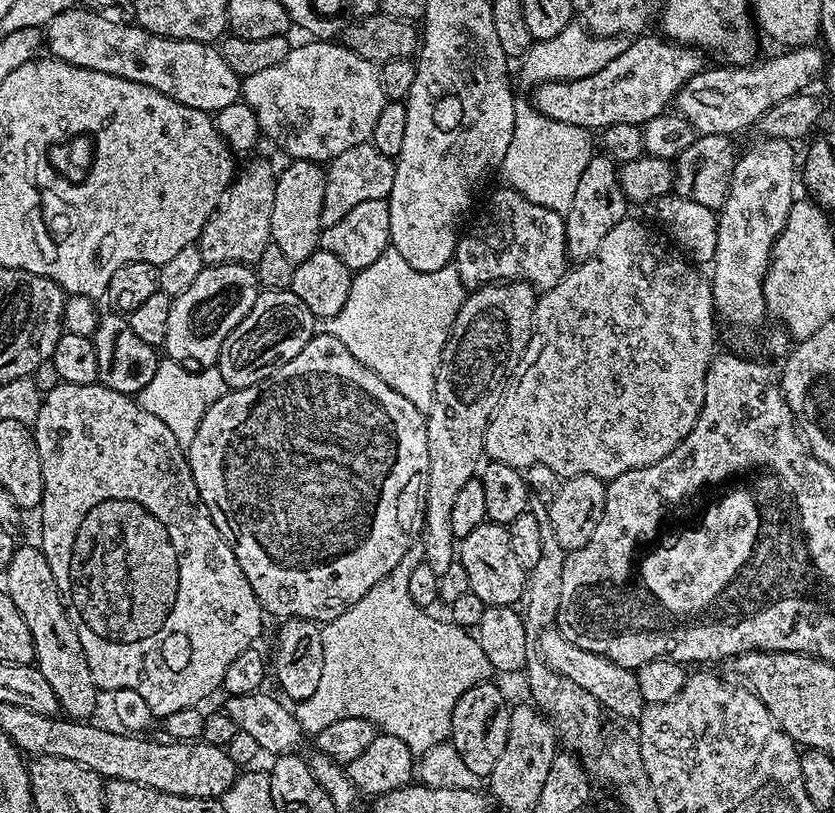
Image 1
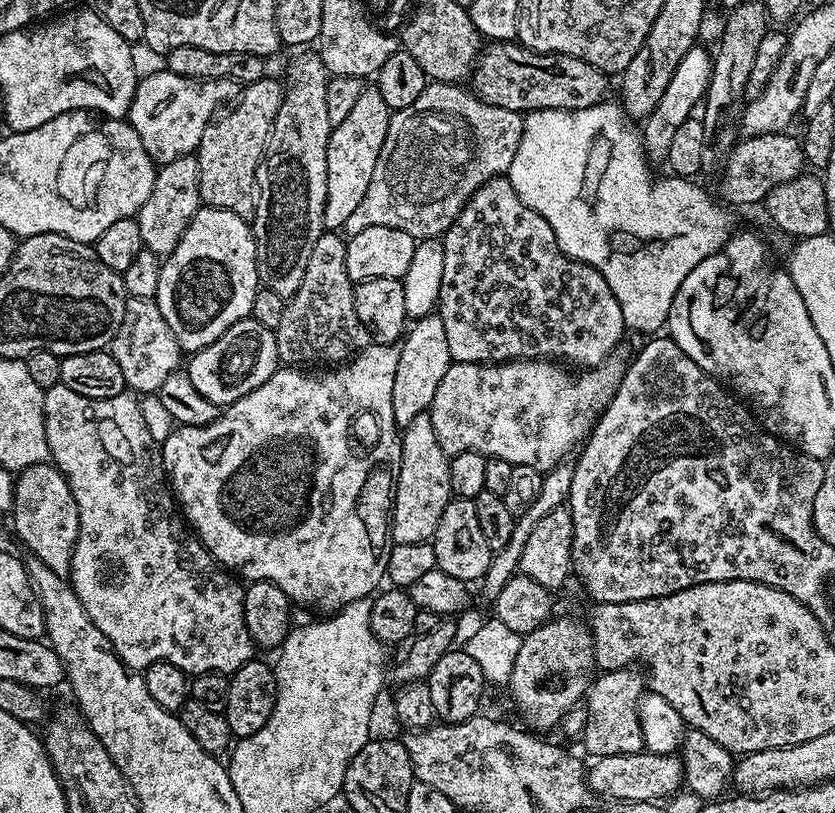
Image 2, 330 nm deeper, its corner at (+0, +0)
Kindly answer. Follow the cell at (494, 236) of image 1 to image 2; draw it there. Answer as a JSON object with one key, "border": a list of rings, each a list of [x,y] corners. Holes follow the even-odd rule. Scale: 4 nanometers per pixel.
{"border":[[[507,175],[495,176],[468,199],[464,209],[458,214],[458,218],[444,232],[442,237],[444,243],[444,256],[439,257],[442,270],[442,288],[440,290],[440,302],[438,314],[442,318],[442,326],[446,326],[446,346],[450,346],[450,354],[453,361],[458,364],[490,364],[506,360],[538,360],[545,359],[553,362],[563,362],[576,370],[587,370],[597,368],[603,364],[609,356],[617,351],[620,339],[626,335],[624,319],[622,318],[622,306],[618,306],[618,298],[614,298],[614,290],[606,286],[606,278],[598,274],[589,264],[583,264],[572,260],[560,249],[554,238],[554,230],[550,230],[550,222],[542,218],[514,190],[514,186],[508,181]]]}

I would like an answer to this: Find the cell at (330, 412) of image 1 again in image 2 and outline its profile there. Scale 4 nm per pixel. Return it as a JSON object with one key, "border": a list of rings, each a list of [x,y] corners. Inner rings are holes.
{"border":[[[370,342],[365,348],[360,349],[355,357],[339,366],[333,367],[331,370],[324,370],[321,376],[315,376],[315,371],[301,370],[296,366],[280,366],[277,367],[276,373],[266,382],[262,382],[262,386],[258,386],[254,390],[250,390],[250,394],[246,394],[242,398],[238,398],[233,404],[227,405],[223,409],[222,415],[214,422],[210,422],[206,426],[176,426],[173,427],[170,435],[162,441],[162,455],[164,457],[164,471],[166,479],[174,493],[174,499],[178,505],[179,511],[182,513],[183,519],[190,525],[191,531],[195,533],[201,544],[207,548],[208,553],[211,554],[212,559],[217,564],[223,566],[225,569],[232,570],[236,567],[241,572],[239,575],[245,581],[251,582],[254,580],[269,580],[274,582],[274,586],[278,586],[287,594],[289,601],[293,605],[299,604],[313,604],[316,608],[321,608],[321,613],[331,614],[339,612],[350,602],[355,600],[362,600],[371,597],[373,593],[381,587],[380,583],[385,583],[386,573],[388,570],[388,547],[390,544],[390,513],[392,510],[392,498],[394,495],[393,489],[389,487],[390,472],[383,468],[383,464],[395,465],[400,458],[400,437],[401,433],[394,422],[394,373],[398,371],[398,358],[400,357],[400,350],[396,344],[381,344],[379,342]]]}

